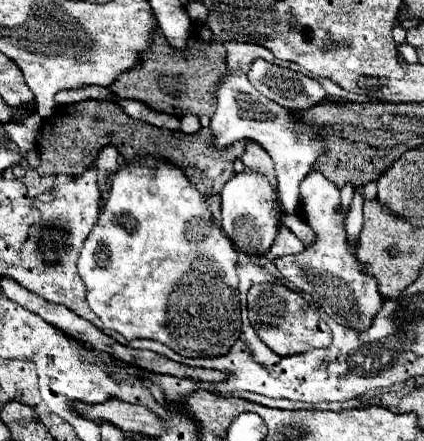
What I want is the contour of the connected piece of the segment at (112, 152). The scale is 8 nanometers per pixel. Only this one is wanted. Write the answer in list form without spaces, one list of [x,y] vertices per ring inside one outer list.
[[[113,145],[113,147],[103,147],[103,149],[99,151],[95,165],[97,165],[97,169],[99,169],[99,181],[97,181],[97,183],[99,183],[99,189],[101,189],[101,195],[103,195],[103,197],[105,197],[107,191],[109,191],[109,175],[111,175],[113,171],[117,171],[119,163],[121,163],[121,155],[119,155],[119,151],[115,149],[115,145]]]

